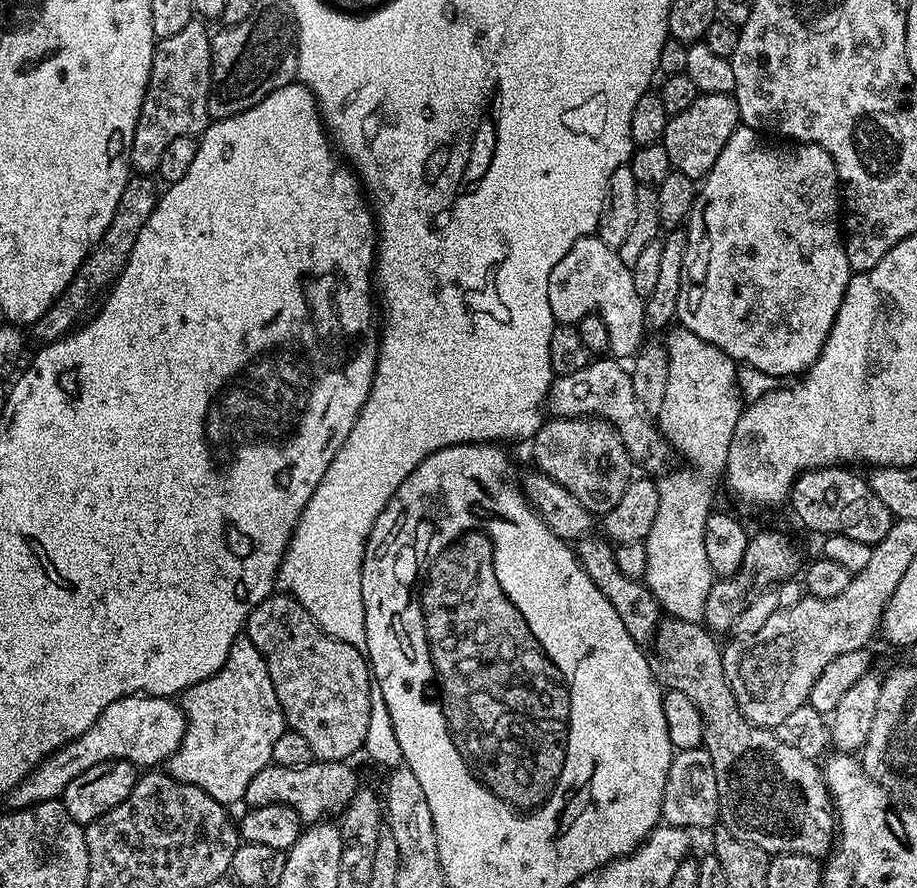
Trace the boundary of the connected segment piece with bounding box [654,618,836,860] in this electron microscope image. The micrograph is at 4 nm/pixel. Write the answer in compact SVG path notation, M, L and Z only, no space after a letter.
M668 618L657 629L654 645L656 644L656 654L664 668L664 674L662 672L660 676L663 685L669 691L685 694L702 714L702 746L710 754L714 764L718 785L719 823L736 839L754 844L770 856L796 853L819 860L827 857L835 845L835 809L817 761L784 744L773 729L758 727L745 719L725 680L723 653L714 639L716 638L701 623Z

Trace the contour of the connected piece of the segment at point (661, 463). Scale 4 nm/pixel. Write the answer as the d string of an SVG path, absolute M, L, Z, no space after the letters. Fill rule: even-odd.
M596 358L586 366L582 366L582 370L574 370L574 374L556 376L550 389L551 404L553 417L587 416L608 421L623 440L624 448L633 461L648 460L644 464L645 470L648 471L645 473L660 474L667 469L664 467L668 464L670 445L664 439L659 427L640 407L631 385L629 369L623 363L612 358Z

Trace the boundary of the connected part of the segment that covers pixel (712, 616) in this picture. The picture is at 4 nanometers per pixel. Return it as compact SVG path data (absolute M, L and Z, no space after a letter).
M755 532L748 538L746 558L742 558L742 566L732 576L717 579L711 586L708 595L708 610L706 613L706 626L709 631L719 634L728 631L735 625L755 588L764 590L769 586L776 586L779 580L788 580L792 575L799 573L802 568L800 556L796 548L780 532Z

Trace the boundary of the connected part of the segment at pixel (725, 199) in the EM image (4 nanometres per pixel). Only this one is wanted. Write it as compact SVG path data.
M737 126L734 134L730 134L726 146L722 146L722 154L718 154L718 162L714 162L714 166L699 185L696 200L692 204L692 214L686 221L688 249L684 251L684 269L680 279L675 319L698 338L714 345L715 348L720 348L730 359L741 365L757 368L779 378L796 375L799 377L807 372L820 356L822 346L834 326L834 318L842 306L844 291L848 288L850 269L848 255L844 253L842 243L842 196L838 191L836 167L832 164L830 154L826 154L822 146L802 142L793 145L793 150L786 150L774 148L764 140L767 139L752 128Z

